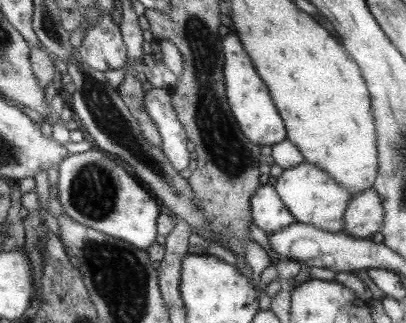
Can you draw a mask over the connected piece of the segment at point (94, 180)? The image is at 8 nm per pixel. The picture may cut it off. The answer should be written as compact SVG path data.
M102 149L68 155L59 165L56 186L63 210L74 222L145 251L156 242L157 220L163 211L162 205L145 185L110 159Z

